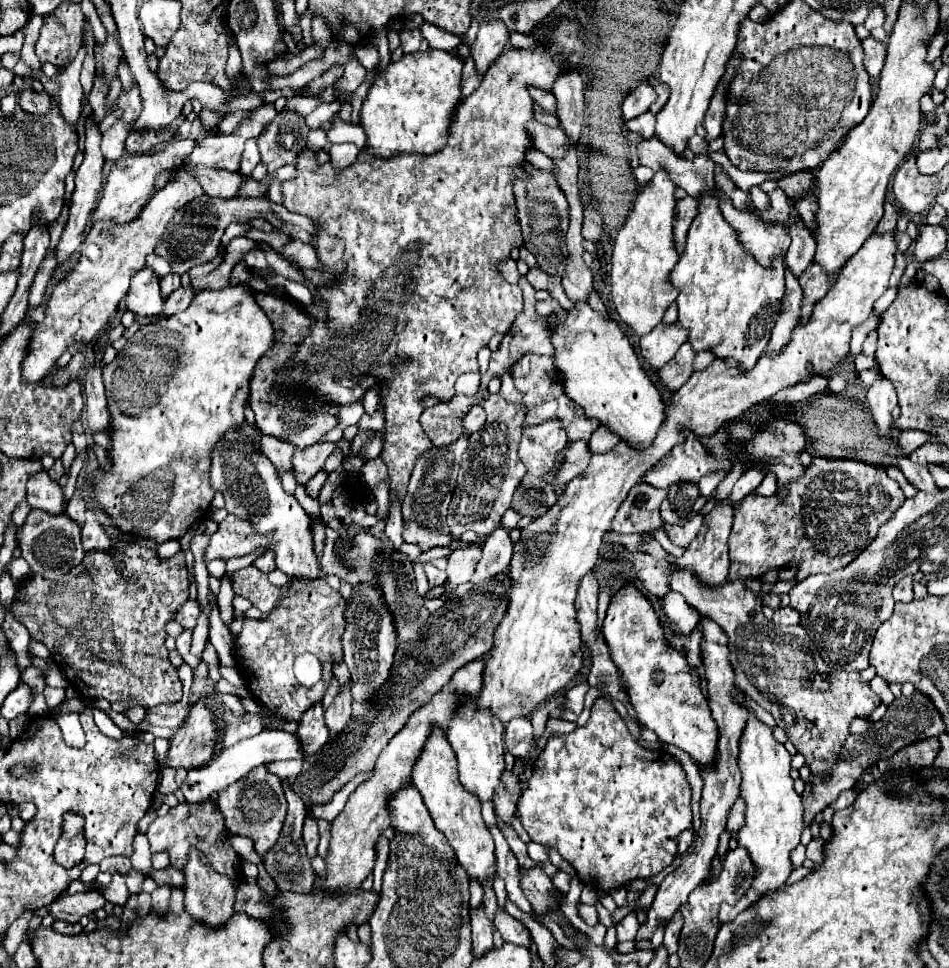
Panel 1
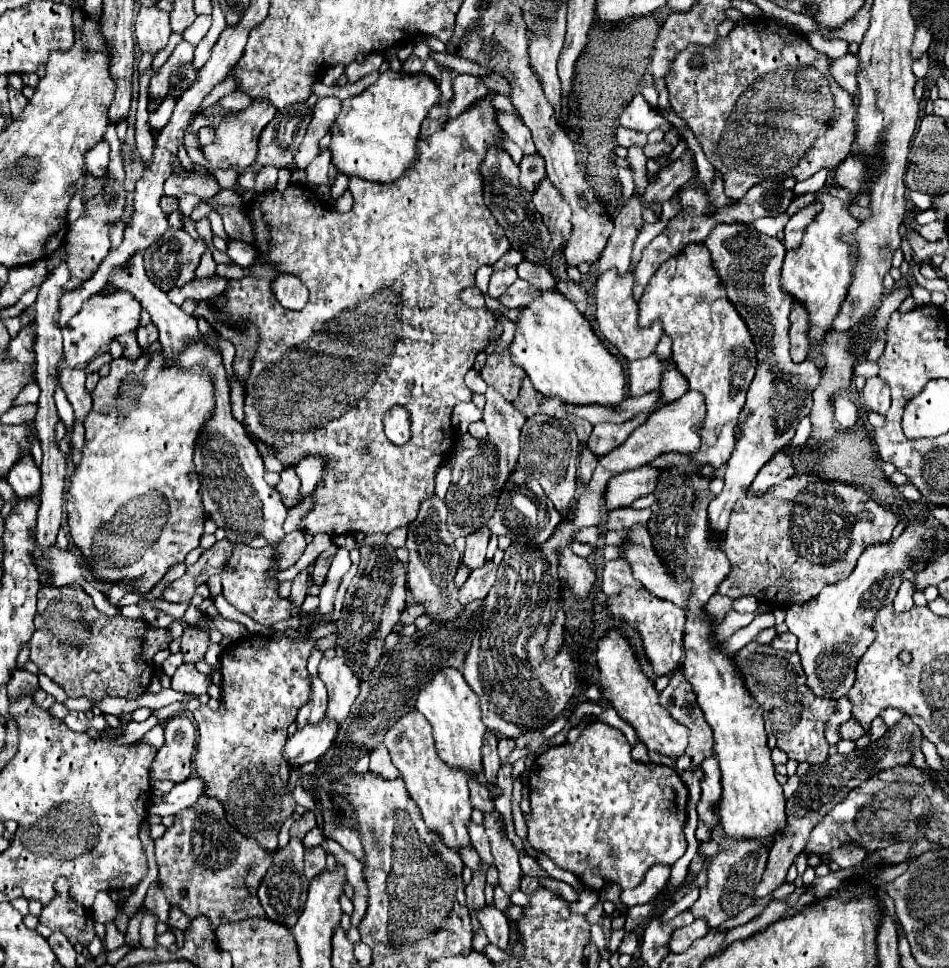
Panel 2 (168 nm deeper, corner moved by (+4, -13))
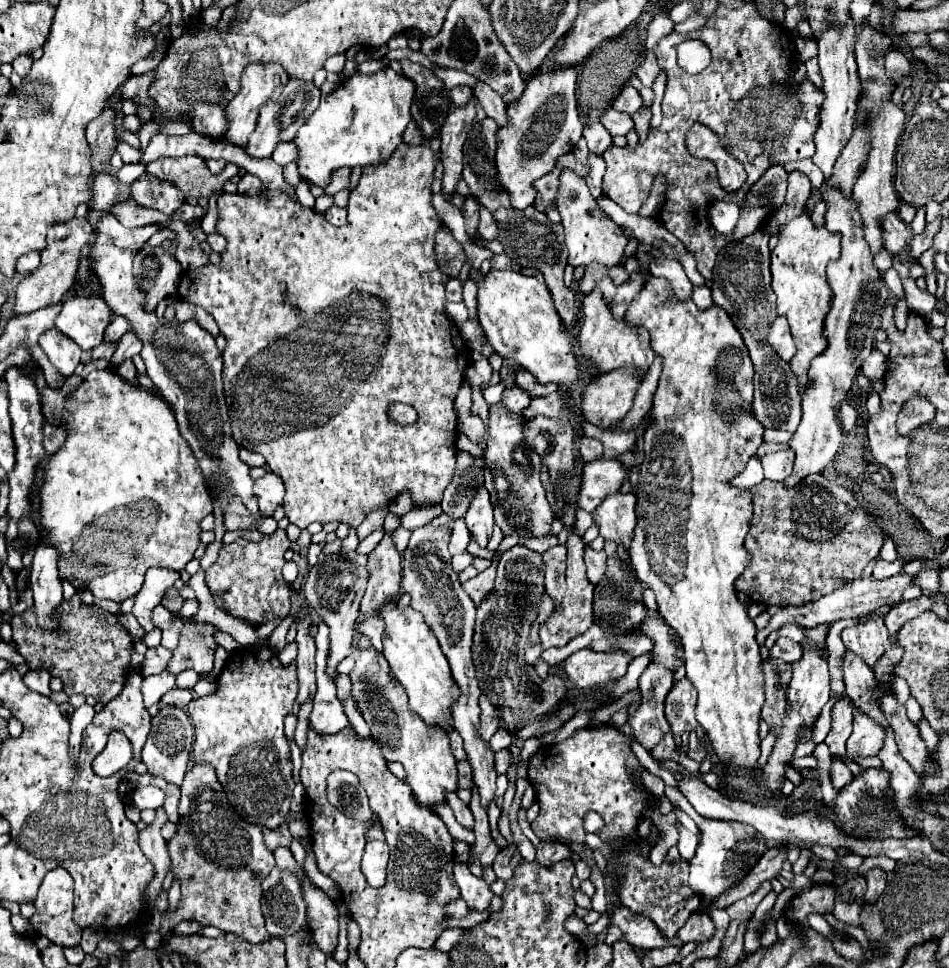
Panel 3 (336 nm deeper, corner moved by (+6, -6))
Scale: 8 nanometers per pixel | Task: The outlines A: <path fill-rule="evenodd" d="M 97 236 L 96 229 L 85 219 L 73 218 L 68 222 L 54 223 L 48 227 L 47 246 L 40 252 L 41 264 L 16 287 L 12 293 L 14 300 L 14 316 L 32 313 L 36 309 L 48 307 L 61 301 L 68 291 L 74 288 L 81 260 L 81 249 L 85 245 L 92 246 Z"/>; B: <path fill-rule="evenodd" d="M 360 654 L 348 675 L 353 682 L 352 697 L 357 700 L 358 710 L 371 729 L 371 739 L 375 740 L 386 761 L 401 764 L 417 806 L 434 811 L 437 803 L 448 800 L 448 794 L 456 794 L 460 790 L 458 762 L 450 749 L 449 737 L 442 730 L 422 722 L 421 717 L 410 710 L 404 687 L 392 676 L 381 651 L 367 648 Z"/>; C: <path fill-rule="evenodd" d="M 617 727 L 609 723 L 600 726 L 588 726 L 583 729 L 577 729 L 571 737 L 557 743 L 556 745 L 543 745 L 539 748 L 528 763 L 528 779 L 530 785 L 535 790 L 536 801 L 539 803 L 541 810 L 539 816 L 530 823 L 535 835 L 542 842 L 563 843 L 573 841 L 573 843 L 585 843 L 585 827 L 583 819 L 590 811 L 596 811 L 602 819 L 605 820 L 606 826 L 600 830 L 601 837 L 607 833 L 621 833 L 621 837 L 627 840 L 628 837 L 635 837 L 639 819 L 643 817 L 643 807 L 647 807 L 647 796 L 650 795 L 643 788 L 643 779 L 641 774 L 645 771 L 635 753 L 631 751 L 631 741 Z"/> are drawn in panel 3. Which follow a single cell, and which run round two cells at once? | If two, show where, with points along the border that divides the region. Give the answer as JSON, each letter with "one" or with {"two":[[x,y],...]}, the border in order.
{"A":"one","B":"one","C":"one"}

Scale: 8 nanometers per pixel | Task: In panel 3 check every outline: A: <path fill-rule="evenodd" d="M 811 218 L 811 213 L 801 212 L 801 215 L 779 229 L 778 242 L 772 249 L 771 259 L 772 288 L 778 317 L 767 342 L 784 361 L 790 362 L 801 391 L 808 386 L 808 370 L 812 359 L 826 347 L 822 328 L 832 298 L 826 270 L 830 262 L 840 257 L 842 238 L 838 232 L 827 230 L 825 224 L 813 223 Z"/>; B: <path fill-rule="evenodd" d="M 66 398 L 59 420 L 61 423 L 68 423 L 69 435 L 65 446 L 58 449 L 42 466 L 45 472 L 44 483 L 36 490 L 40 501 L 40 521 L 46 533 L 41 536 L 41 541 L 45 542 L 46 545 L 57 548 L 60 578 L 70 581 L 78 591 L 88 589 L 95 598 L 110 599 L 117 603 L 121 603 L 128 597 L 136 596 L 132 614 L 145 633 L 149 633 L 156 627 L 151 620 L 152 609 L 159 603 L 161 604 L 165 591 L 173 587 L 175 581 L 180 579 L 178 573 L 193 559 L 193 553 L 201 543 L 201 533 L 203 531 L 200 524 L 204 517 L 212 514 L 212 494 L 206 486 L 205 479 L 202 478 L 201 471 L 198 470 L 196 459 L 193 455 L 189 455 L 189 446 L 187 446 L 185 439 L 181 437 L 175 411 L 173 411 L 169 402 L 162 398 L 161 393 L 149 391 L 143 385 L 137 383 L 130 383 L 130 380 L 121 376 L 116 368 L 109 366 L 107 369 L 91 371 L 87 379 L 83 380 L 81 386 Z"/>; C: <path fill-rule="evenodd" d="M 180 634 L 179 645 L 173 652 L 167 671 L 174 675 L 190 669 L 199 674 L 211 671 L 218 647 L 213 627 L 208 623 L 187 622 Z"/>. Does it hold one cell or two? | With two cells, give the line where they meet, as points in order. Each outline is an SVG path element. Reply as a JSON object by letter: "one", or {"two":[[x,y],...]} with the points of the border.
{"A":{"two":[[778,316],[782,315],[785,318],[795,345],[795,353],[789,359],[790,361]]},"B":{"two":[[177,573],[172,568],[151,567],[144,574],[142,585],[136,595]]},"C":"one"}

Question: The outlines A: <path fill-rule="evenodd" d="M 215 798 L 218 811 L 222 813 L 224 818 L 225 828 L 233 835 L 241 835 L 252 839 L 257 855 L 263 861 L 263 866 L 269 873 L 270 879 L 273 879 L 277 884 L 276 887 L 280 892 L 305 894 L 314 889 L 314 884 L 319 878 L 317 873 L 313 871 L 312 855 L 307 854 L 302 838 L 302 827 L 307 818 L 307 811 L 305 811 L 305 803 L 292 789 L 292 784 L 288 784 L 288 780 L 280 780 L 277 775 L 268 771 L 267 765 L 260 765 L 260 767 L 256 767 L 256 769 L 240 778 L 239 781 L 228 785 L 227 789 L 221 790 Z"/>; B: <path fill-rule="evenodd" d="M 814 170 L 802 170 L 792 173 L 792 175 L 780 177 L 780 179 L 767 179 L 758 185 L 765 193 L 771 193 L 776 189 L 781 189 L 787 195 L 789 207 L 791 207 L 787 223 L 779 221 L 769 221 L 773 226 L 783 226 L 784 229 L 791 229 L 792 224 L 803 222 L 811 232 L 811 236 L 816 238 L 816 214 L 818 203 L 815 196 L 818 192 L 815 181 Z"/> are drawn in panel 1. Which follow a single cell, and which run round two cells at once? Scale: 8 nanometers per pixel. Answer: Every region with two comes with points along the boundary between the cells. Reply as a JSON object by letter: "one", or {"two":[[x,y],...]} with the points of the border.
{"A":{"two":[[283,781],[281,785],[287,810],[282,829],[262,859]]},"B":{"two":[[814,198],[809,192],[795,204],[795,208],[802,221]]}}

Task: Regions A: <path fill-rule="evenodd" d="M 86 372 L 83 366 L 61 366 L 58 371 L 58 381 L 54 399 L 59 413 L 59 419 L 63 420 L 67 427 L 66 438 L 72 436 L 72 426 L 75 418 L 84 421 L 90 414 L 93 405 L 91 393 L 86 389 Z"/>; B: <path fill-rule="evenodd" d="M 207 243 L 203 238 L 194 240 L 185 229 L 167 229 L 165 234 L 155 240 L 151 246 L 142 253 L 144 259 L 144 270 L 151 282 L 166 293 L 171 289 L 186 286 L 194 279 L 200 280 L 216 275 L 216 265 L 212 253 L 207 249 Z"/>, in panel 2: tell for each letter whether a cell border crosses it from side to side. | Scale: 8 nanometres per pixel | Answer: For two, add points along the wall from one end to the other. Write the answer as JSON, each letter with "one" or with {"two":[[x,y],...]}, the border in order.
{"A":{"two":[[57,382],[60,384],[66,400],[76,417]]},"B":{"two":[[207,250],[198,261],[199,263],[194,270],[194,278]]}}

